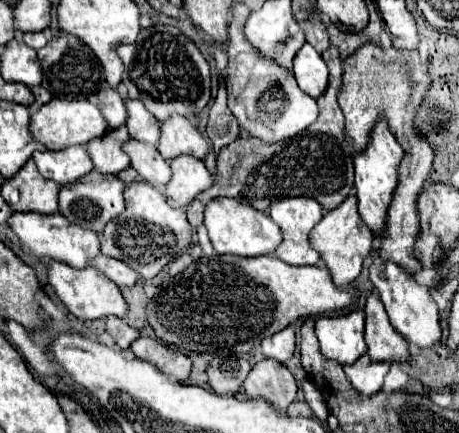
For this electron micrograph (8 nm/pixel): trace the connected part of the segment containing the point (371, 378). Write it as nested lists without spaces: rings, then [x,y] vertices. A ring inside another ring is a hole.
[[[363,355],[353,365],[343,365],[343,369],[345,369],[349,383],[355,387],[355,391],[369,397],[369,395],[375,395],[381,391],[383,377],[387,375],[389,365],[373,363],[373,361],[369,361],[367,355]]]

